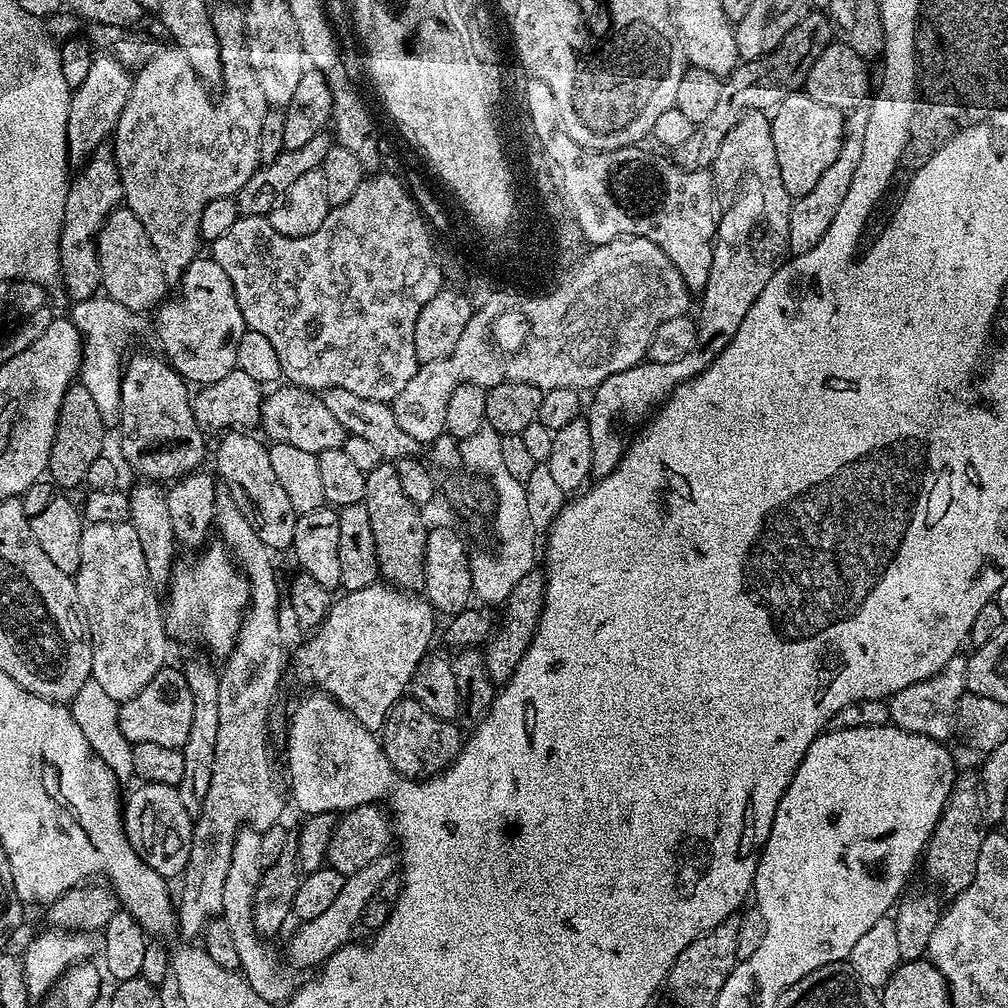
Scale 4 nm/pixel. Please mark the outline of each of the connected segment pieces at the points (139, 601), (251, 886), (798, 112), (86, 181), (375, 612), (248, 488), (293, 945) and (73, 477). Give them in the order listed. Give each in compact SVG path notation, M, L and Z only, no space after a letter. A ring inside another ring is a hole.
M130 522L123 524L85 523L82 530L82 562L78 562L75 574L76 602L86 621L86 631L92 641L92 679L96 680L107 694L119 702L134 698L160 668L165 667L170 637L164 628L162 600L153 587L146 570L145 555L138 542L137 531Z
M251 826L239 828L234 838L234 850L230 854L230 871L226 873L226 886L222 889L222 919L230 926L230 934L234 938L234 947L238 950L239 971L249 986L273 1006L288 999L294 991L294 983L288 977L289 969L276 957L269 941L259 935L254 926L254 894L258 890L258 882L262 878L265 866L261 861L260 832Z
M803 90L792 92L777 104L771 113L774 154L778 158L778 174L782 174L782 186L793 196L805 196L818 186L822 170L838 158L844 141L845 113L834 106L822 106L814 102Z
M101 146L92 153L87 164L75 173L68 185L64 207L64 229L60 232L60 276L68 291L69 301L89 300L100 288L100 267L96 257L96 236L105 218L121 207L124 199L120 171L111 147Z
M377 582L366 586L362 590L354 590L353 592L344 592L340 597L333 599L332 604L328 608L324 621L320 624L320 627L315 629L307 637L308 640L300 649L296 652L296 672L305 680L308 684L316 684L315 686L319 691L323 692L324 695L332 697L341 704L346 711L352 713L355 716L357 722L360 724L366 724L369 728L376 730L381 727L386 718L386 714L396 705L399 700L405 695L406 689L412 683L412 675L421 660L425 656L429 655L430 649L428 648L432 644L432 635L436 632L436 620L438 621L437 613L434 611L431 604L428 603L427 599L421 598L419 595L413 594L408 590L401 590L387 582Z
M228 430L216 444L216 472L219 483L228 487L236 503L239 519L254 529L262 544L273 552L287 551L293 542L297 512L290 506L290 497L282 491L282 485L270 463L269 445L263 439L255 440L244 430ZM264 443L264 444L263 444ZM220 475L220 476L219 476ZM224 483L224 484L223 484Z
M385 852L364 868L360 868L358 872L345 877L341 893L337 895L333 905L325 913L318 914L318 918L310 918L295 925L296 933L288 940L289 961L287 960L287 963L293 969L295 969L294 967L319 969L320 965L328 960L330 954L336 952L342 945L349 943L353 937L351 936L352 930L354 926L357 927L366 902L372 898L374 892L382 885L383 880L397 873L397 870L397 855Z
M73 382L66 390L62 406L58 410L58 422L48 459L47 475L57 489L72 490L68 488L81 487L85 483L87 470L93 465L93 461L105 455L104 431L106 431L104 419L102 414L98 414L98 406L90 390L86 390L84 384Z

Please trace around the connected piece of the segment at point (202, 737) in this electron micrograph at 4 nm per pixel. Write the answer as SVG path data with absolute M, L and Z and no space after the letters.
M188 660L182 664L186 682L190 686L190 694L194 702L194 711L190 718L190 735L183 746L182 782L175 789L178 798L182 798L182 806L193 814L202 810L202 802L206 798L206 790L210 790L210 778L214 774L214 746L218 746L218 686L220 672L212 669L213 661Z

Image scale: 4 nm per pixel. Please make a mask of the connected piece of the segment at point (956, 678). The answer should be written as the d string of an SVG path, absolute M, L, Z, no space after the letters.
M957 654L938 670L930 678L922 682L914 682L914 686L906 686L906 690L898 690L898 694L889 696L886 703L888 706L888 719L897 728L929 736L941 742L951 741L951 736L956 732L956 711L958 702L968 692L966 686L966 666L968 656Z

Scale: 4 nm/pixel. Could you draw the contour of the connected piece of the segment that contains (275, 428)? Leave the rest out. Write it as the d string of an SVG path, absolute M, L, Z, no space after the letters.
M276 386L271 390L272 393L269 391L263 397L259 422L259 427L264 428L263 435L269 441L314 453L344 447L346 433L342 422L338 422L338 418L330 414L323 395L317 394L310 388L295 386Z

